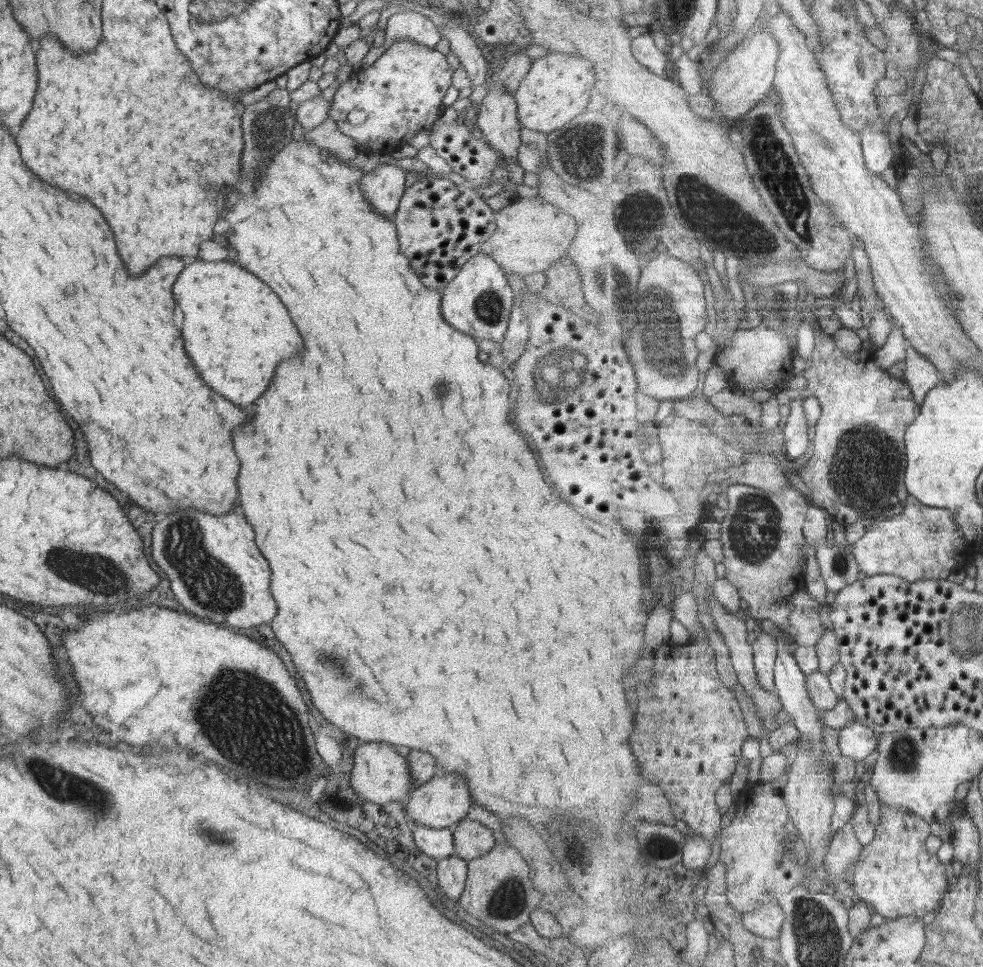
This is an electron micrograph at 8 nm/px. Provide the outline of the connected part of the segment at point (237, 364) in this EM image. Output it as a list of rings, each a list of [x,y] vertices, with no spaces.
[[[234,261],[222,262],[194,262],[186,266],[176,284],[172,286],[174,302],[176,308],[180,308],[184,324],[182,324],[182,338],[184,338],[184,348],[200,372],[202,380],[218,394],[228,398],[234,404],[248,406],[252,404],[270,384],[272,380],[272,370],[280,362],[280,358],[290,358],[292,354],[298,354],[302,350],[302,338],[290,320],[284,304],[280,298],[264,284],[254,278],[254,274],[246,272],[245,268],[240,268]]]

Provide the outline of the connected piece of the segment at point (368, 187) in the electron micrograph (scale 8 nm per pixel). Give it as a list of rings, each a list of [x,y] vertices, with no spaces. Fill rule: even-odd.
[[[387,163],[366,173],[361,187],[367,201],[378,212],[394,218],[406,190],[406,174],[404,169]]]

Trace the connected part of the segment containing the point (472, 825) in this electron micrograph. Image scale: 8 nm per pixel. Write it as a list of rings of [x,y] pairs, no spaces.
[[[466,817],[458,821],[452,834],[457,857],[464,859],[466,862],[488,854],[495,846],[492,830],[479,821]]]

